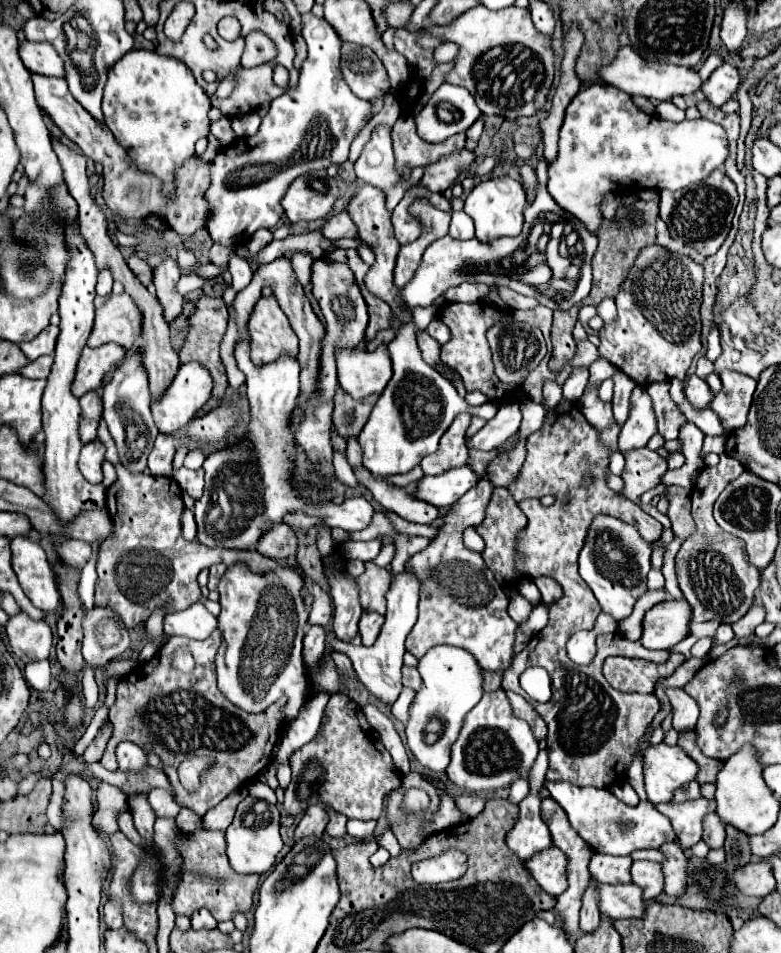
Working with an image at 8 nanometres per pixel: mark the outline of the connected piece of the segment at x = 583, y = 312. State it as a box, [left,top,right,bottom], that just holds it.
[578,306,599,336]

